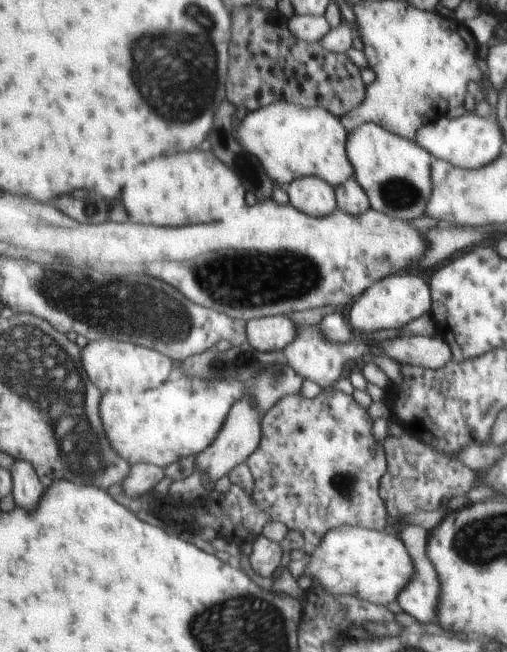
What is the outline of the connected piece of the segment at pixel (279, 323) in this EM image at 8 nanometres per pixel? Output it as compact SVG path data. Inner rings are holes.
M285 315L250 319L246 323L247 340L261 353L281 351L295 337L295 328Z

